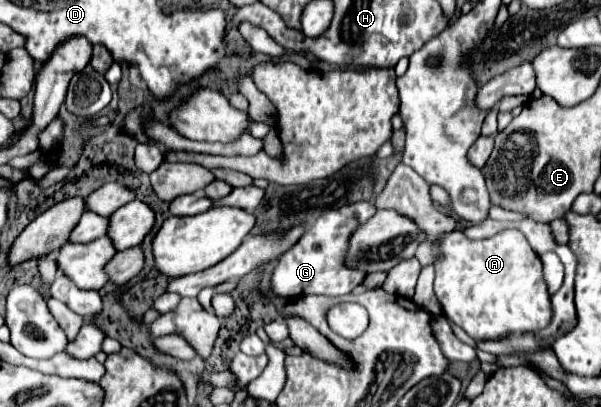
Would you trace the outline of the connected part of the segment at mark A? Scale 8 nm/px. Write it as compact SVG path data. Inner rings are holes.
M504 230L488 240L468 240L462 232L450 232L440 240L442 256L436 260L434 292L444 308L444 314L472 338L498 338L512 330L540 330L550 322L550 294L542 278L542 262L530 248L528 240L518 230Z

